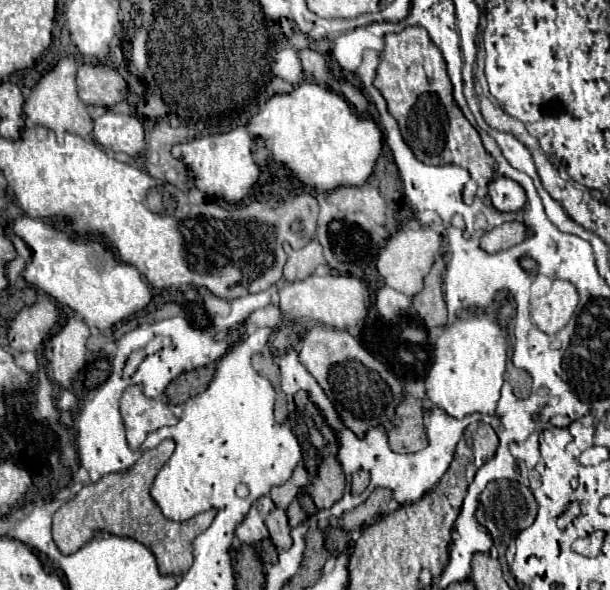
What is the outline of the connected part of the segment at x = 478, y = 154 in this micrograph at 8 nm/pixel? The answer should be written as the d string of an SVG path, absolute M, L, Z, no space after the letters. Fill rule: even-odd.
M404 28L398 34L386 36L386 48L382 52L374 86L386 98L388 112L396 118L404 142L410 146L416 158L432 166L458 164L466 168L478 190L494 178L494 158L484 150L478 132L456 106L446 64L442 62L442 52L430 40L424 28Z

